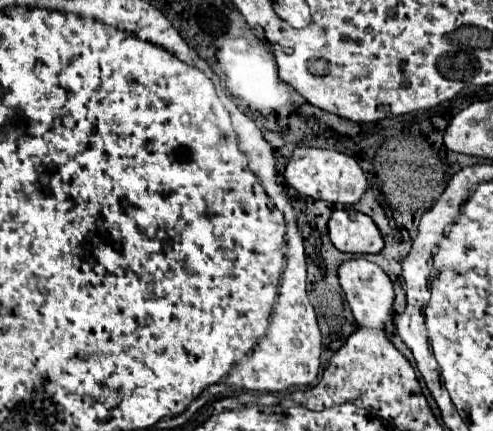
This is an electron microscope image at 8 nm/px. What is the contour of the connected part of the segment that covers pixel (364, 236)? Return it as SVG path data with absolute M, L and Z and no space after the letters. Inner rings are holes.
M336 208L328 220L328 234L340 252L378 254L384 248L378 226L354 208Z

